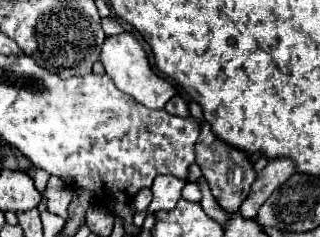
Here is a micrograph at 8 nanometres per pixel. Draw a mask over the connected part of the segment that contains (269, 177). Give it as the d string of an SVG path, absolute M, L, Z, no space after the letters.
M274 160L266 168L262 168L250 188L250 196L242 202L240 210L246 218L254 218L258 208L268 200L268 196L286 182L294 172L294 164L290 160Z

